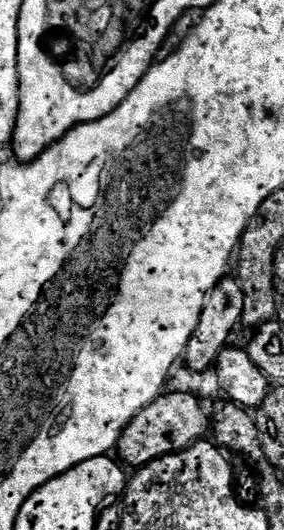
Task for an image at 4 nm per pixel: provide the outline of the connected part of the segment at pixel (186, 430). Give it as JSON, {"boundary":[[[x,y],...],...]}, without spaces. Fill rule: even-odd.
{"boundary":[[[164,391],[162,396],[149,402],[149,406],[136,414],[119,436],[117,456],[128,469],[143,468],[157,458],[165,458],[199,443],[208,435],[209,412],[203,409],[202,402],[191,392],[171,391]]]}

